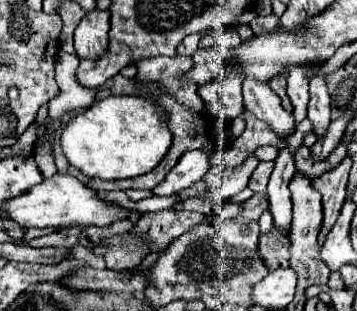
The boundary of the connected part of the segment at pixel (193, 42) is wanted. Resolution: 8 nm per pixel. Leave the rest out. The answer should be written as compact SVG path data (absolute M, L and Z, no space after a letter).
M200 32L200 34L192 34L192 36L184 38L184 40L180 42L180 46L178 46L178 54L182 54L182 56L192 56L192 54L200 48L200 40L202 40L206 34L208 34L208 32Z

